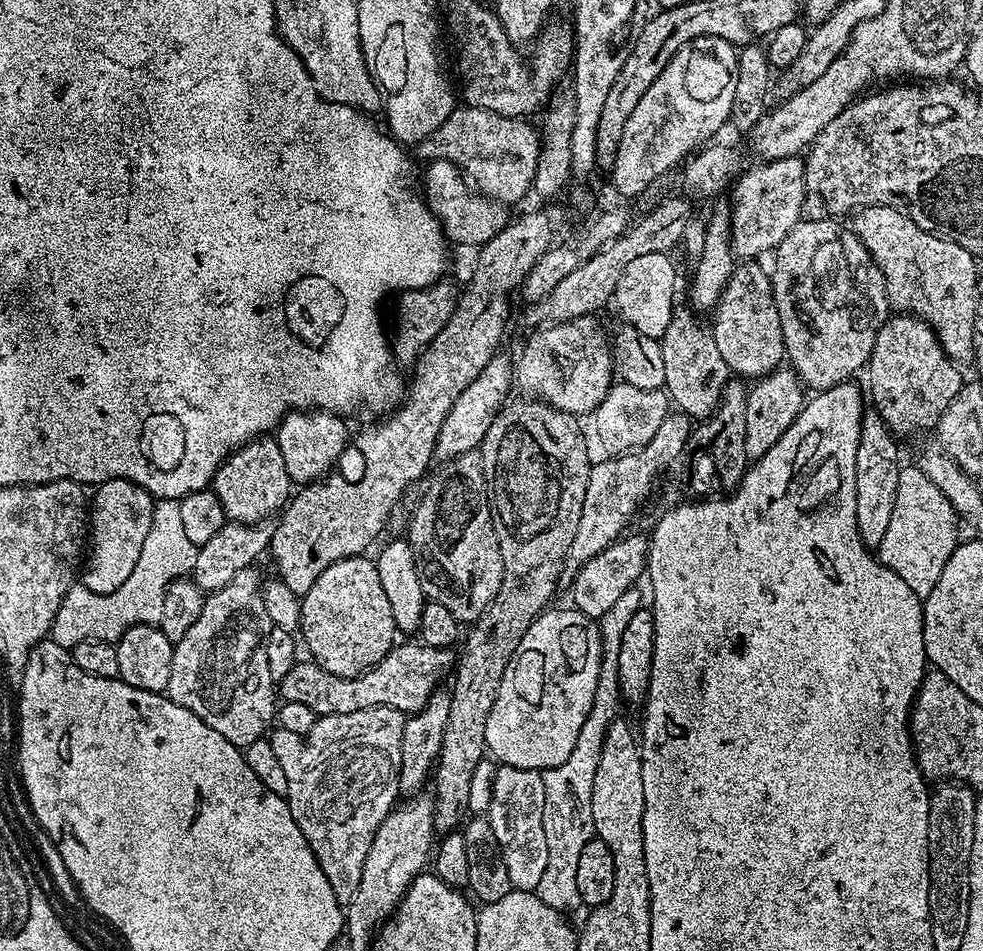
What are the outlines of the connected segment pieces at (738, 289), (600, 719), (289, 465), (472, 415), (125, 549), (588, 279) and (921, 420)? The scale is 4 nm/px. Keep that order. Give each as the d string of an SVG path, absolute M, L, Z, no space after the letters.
M746 260L735 267L714 307L714 322L710 324L716 347L731 373L746 380L757 380L768 375L785 359L771 275L759 264L756 260Z
M639 587L626 590L619 595L618 602L606 610L604 616L599 617L601 646L601 674L598 678L598 686L594 693L593 705L586 715L586 720L579 731L578 740L574 750L566 762L546 769L542 772L544 777L544 789L546 790L546 802L544 803L544 829L546 830L546 870L542 874L542 882L538 882L535 894L539 900L546 902L554 910L561 914L569 914L575 908L581 907L578 894L578 858L585 848L586 842L590 842L596 836L594 830L594 810L590 810L590 794L594 790L594 770L598 770L598 754L602 754L604 735L612 723L618 719L616 712L622 705L620 695L620 659L618 650L622 643L622 634L629 625L630 618L638 613L645 603L646 596L640 593Z
M293 410L280 421L274 437L286 462L286 471L293 485L307 486L331 473L336 459L344 452L348 428L335 412L323 410Z
M502 354L492 355L482 372L470 382L470 386L466 386L466 390L462 390L462 394L458 394L458 400L454 402L454 406L450 406L446 420L442 422L442 428L438 430L435 459L443 462L451 456L477 451L484 441L486 430L490 430L490 422L504 407L509 399L508 391L513 391L513 388L513 361L509 357L507 360Z
M107 480L95 492L96 497L90 500L90 535L86 540L82 583L94 594L110 594L118 590L118 586L134 574L134 566L138 566L142 542L150 533L154 498L145 488L129 480Z
M665 195L660 203L655 204L651 210L643 213L640 221L633 223L627 232L624 232L617 240L611 240L606 246L592 255L589 260L582 262L578 270L566 274L550 294L546 294L538 301L529 303L524 316L529 320L529 325L540 326L545 324L557 324L566 320L573 320L579 316L591 316L599 313L599 308L604 308L616 295L618 278L622 278L622 270L634 262L639 256L662 256L671 253L672 247L684 236L688 223L692 220L691 199L683 195Z
M889 315L876 329L874 350L866 365L866 373L868 372L866 392L870 397L871 407L884 419L886 426L897 437L912 436L915 432L922 431L923 428L935 429L942 414L946 414L946 406L950 406L950 402L958 398L960 389L966 383L965 377L960 377L960 372L956 368L959 368L957 361L945 354L938 338L919 316Z

